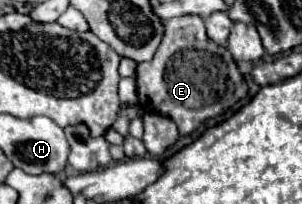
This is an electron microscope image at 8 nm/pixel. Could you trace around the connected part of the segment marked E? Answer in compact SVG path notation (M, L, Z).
M180 16L164 22L164 38L152 62L138 64L138 100L144 112L170 116L182 136L190 136L206 120L222 116L248 96L248 86L232 54L206 36L200 16Z

